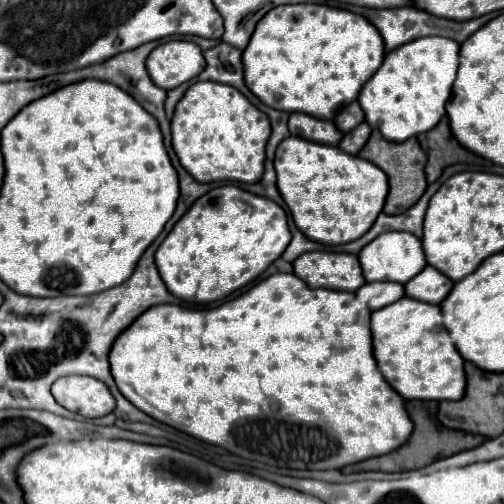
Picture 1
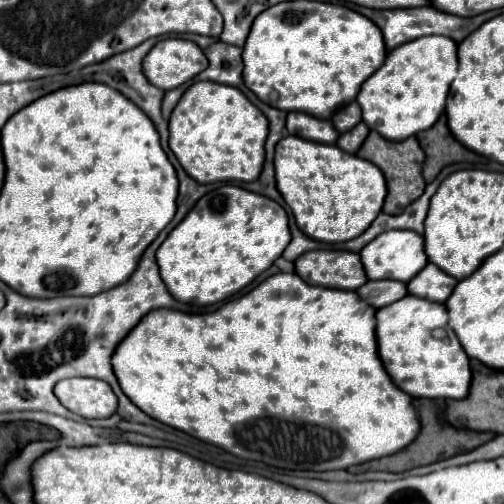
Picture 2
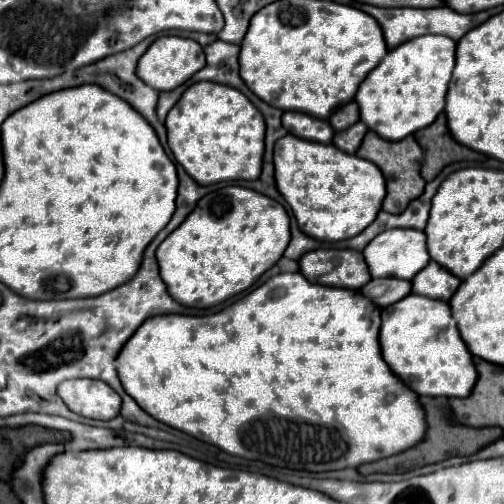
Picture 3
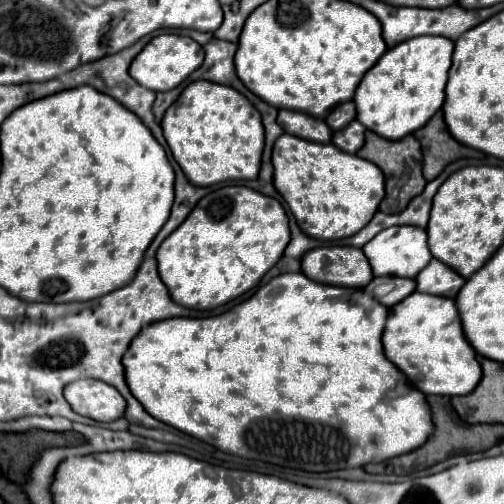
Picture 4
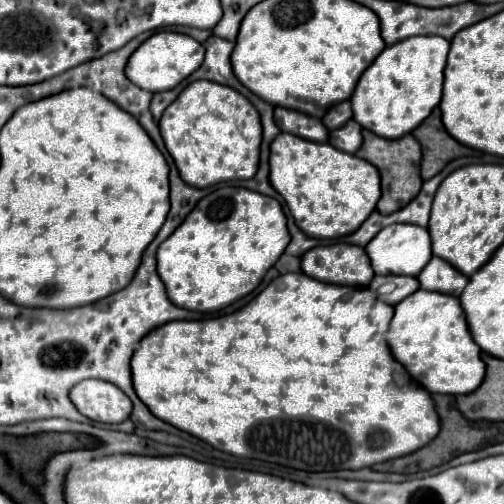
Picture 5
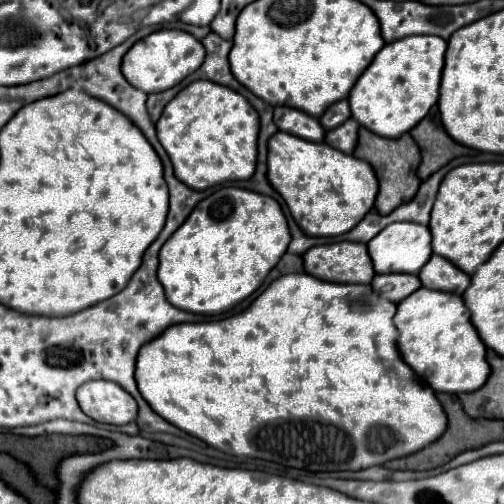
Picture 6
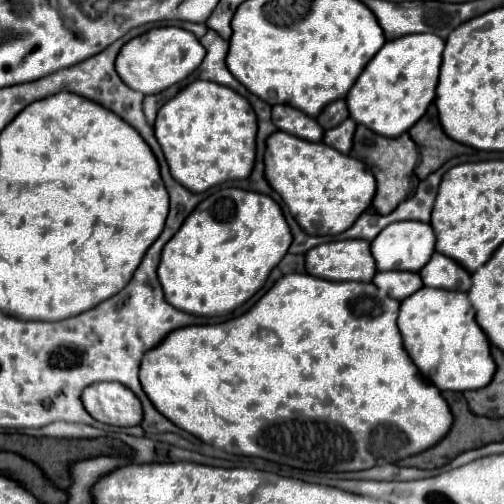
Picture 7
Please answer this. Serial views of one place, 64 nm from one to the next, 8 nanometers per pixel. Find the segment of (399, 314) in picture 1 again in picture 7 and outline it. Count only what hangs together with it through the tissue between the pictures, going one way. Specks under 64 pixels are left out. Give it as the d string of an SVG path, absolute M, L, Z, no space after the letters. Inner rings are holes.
M424 286L400 302L398 328L410 360L438 390L478 390L492 380L496 364L490 356L490 344L474 320L474 308L466 294Z

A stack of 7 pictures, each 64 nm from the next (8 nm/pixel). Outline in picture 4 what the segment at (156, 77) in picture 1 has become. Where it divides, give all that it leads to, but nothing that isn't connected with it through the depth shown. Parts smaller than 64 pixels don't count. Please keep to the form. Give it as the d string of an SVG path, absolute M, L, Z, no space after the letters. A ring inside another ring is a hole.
M160 34L152 38L144 52L132 62L130 66L130 76L138 82L144 84L146 88L154 92L166 92L182 84L196 68L200 68L204 62L204 50L198 42L186 36L176 36L176 34Z

